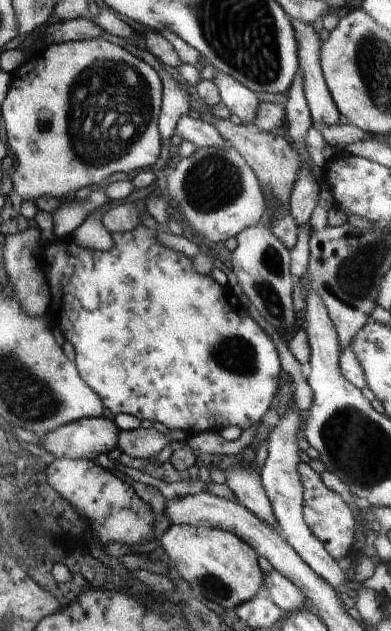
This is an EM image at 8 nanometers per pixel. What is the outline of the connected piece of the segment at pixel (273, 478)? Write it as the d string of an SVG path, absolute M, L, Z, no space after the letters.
M295 399L288 410L288 413L275 423L275 427L271 429L269 441L267 442L267 452L269 456L263 471L261 471L260 479L266 497L272 506L276 525L281 538L331 587L339 587L344 579L343 571L338 564L331 558L331 555L322 547L322 544L311 534L309 527L304 523L303 518L303 491L302 484L297 472L297 465L301 462L298 455L300 450L297 444L296 435L299 429L302 429L303 421L300 419L300 410L295 404Z

